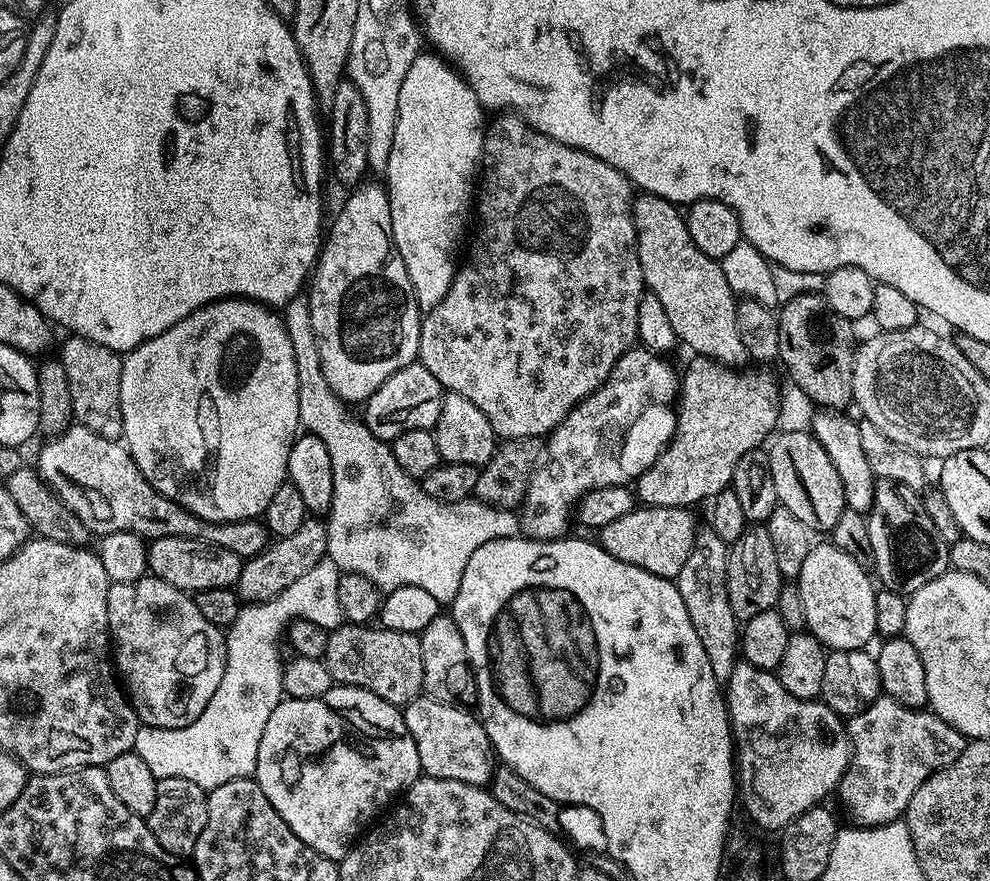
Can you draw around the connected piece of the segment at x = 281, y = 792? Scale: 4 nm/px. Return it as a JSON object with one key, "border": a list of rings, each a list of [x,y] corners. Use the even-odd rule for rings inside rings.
{"border":[[[336,684],[316,700],[281,699],[270,714],[270,722],[266,722],[266,730],[262,730],[254,778],[262,786],[262,794],[270,798],[270,806],[282,814],[286,826],[306,846],[339,862],[352,849],[367,820],[375,812],[383,813],[421,775],[418,746],[406,730],[403,711],[378,694],[370,694],[370,690]]]}

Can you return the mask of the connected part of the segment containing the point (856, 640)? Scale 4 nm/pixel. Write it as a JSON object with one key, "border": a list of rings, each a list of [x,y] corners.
{"border":[[[831,542],[817,543],[806,554],[798,577],[800,600],[804,603],[807,631],[817,636],[825,649],[854,652],[865,647],[876,630],[876,591],[868,581],[869,573],[850,554],[838,550]]]}

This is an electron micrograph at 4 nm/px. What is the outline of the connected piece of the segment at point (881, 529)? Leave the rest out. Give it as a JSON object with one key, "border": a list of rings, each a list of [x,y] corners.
{"border":[[[891,482],[877,483],[876,505],[872,512],[867,513],[868,529],[870,530],[870,546],[874,546],[874,572],[880,575],[880,584],[885,589],[901,594],[919,592],[931,580],[939,581],[944,573],[949,571],[948,562],[949,545],[940,539],[939,530],[931,521],[930,514],[924,509],[921,497],[917,493],[903,488],[900,484]]]}

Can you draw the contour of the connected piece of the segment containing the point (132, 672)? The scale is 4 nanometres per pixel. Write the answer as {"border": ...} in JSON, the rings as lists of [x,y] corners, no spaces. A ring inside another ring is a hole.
{"border":[[[145,574],[138,580],[109,583],[108,631],[114,645],[115,667],[141,725],[149,728],[181,728],[193,724],[198,714],[206,710],[206,702],[214,698],[218,682],[222,682],[228,653],[225,633],[202,618],[195,599],[181,588],[157,580],[151,574]]]}

